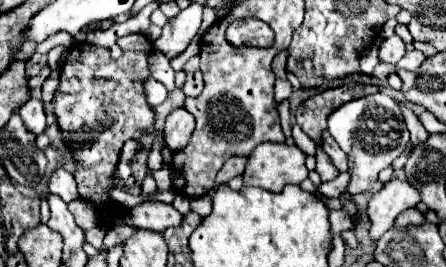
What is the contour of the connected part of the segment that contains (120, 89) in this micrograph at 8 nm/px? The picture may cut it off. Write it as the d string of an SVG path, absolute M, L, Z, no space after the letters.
M130 34L118 38L118 46L122 54L114 58L110 48L74 44L62 66L60 86L54 94L54 114L58 116L64 142L74 144L70 148L74 148L74 158L80 168L74 174L78 192L100 210L104 202L110 202L104 190L114 178L122 144L130 138L140 138L144 132L152 132L154 124L154 112L146 104L142 90L142 84L150 76L148 56L152 54L152 42L144 34Z

